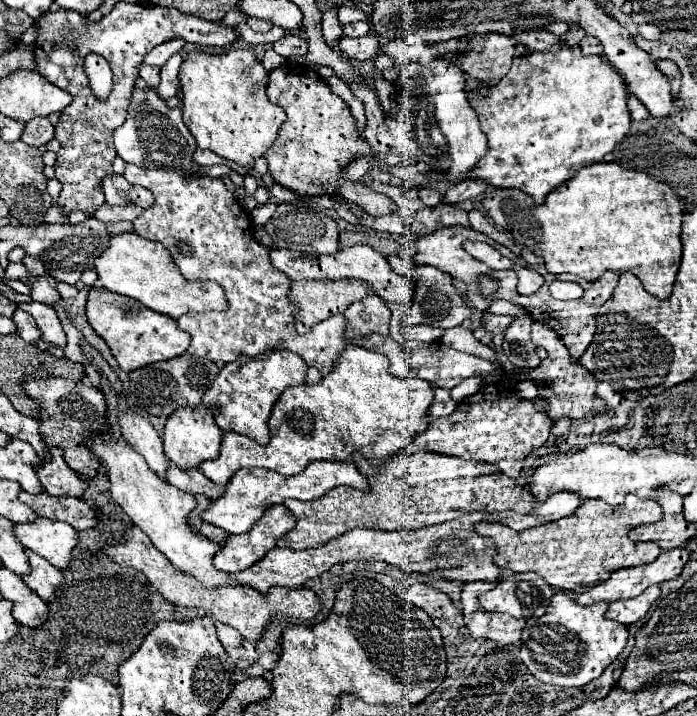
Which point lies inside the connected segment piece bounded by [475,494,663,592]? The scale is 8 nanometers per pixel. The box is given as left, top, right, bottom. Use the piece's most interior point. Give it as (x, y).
(578, 552)

